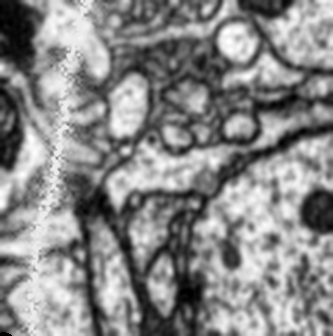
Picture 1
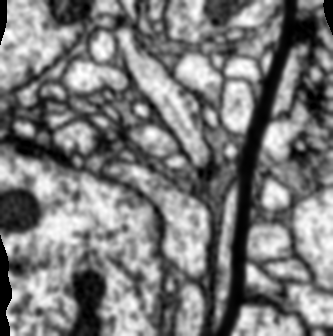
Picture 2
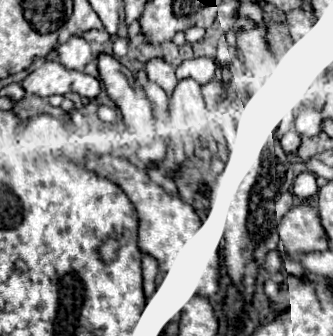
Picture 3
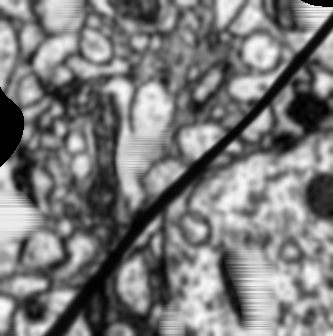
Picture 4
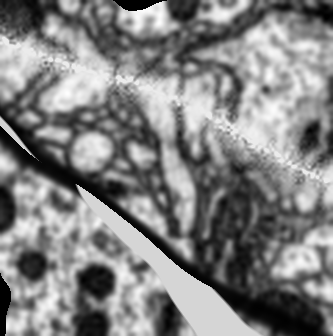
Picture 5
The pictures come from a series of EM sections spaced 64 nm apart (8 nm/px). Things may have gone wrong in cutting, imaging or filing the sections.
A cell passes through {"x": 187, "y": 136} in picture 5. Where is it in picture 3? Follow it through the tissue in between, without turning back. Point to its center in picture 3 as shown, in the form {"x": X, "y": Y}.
{"x": 159, "y": 71}

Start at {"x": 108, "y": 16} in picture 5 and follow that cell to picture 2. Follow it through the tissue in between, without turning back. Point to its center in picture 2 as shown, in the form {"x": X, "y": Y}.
{"x": 158, "y": 1}

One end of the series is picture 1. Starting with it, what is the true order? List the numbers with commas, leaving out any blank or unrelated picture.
1, 4, 3, 2, 5

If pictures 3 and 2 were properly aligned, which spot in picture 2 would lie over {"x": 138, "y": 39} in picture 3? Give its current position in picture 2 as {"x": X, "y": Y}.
{"x": 171, "y": 33}

